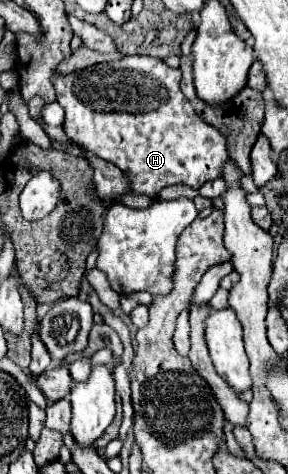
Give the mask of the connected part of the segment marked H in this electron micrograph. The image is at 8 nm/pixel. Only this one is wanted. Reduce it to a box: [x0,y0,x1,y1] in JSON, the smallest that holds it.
[54,55,228,197]

